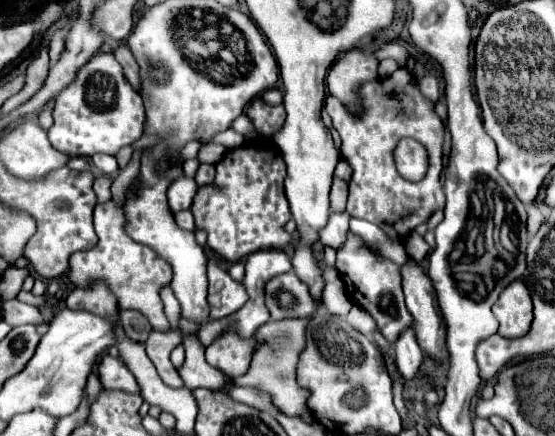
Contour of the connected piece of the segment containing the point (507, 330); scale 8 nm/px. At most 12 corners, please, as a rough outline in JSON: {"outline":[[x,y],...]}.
{"outline":[[522,281],[502,291],[492,311],[498,335],[526,335],[532,299]]}

